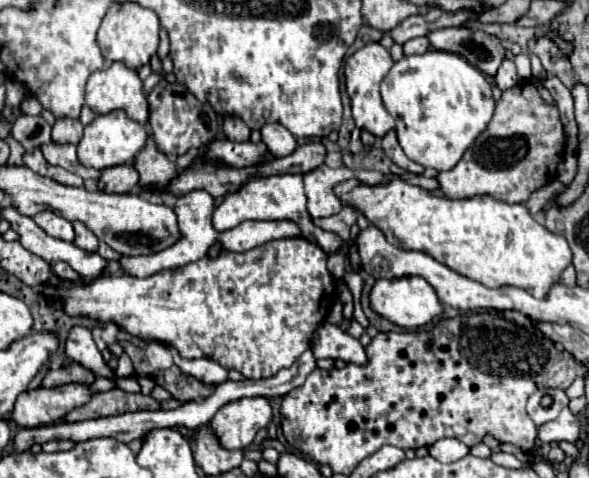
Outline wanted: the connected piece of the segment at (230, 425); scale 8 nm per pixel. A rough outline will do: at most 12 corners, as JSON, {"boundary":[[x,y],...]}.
{"boundary":[[264,396],[222,406],[210,420],[220,444],[246,448],[272,420]]}

